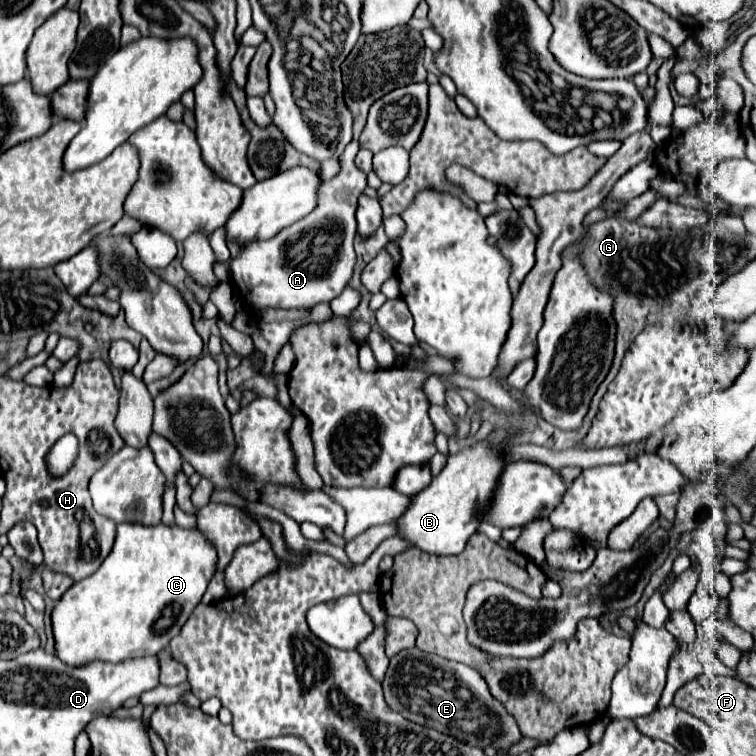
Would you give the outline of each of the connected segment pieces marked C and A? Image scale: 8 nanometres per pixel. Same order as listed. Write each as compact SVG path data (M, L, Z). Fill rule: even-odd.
M132 523L118 525L114 547L100 569L84 581L74 583L52 609L56 657L68 665L86 665L90 661L118 663L126 657L134 659L160 653L168 647L170 639L180 633L180 627L200 603L214 569L216 551L198 529L186 531L178 525L164 523L154 527Z
M352 141L344 149L338 159L340 173L320 185L318 205L310 215L268 241L248 243L232 261L232 283L238 285L246 309L314 307L322 301L332 301L348 285L356 263L356 253L352 249L352 239L356 235L354 211L358 195L366 189L366 173L350 169L356 167L354 157L358 149L358 141ZM314 237L320 237L318 243L312 243ZM298 245L306 249L300 251Z

